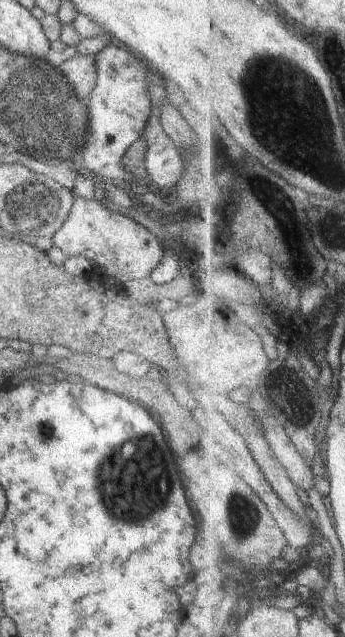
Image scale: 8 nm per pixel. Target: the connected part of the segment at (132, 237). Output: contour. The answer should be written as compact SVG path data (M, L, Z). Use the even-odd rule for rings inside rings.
M74 196L74 204L67 220L53 234L53 245L67 258L85 257L99 267L105 268L106 277L120 286L125 282L146 279L159 266L164 250L158 238L135 220L121 214L114 214L97 200L83 200Z

